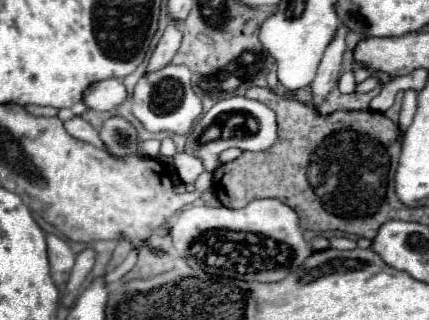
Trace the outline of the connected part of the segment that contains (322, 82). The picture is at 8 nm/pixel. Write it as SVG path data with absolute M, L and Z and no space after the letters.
M341 27L335 35L335 39L331 41L331 47L327 47L323 61L319 65L317 77L311 85L311 93L313 93L313 107L319 107L325 97L337 87L339 81L339 71L341 71L341 57L345 53L345 35L347 35L347 27Z

